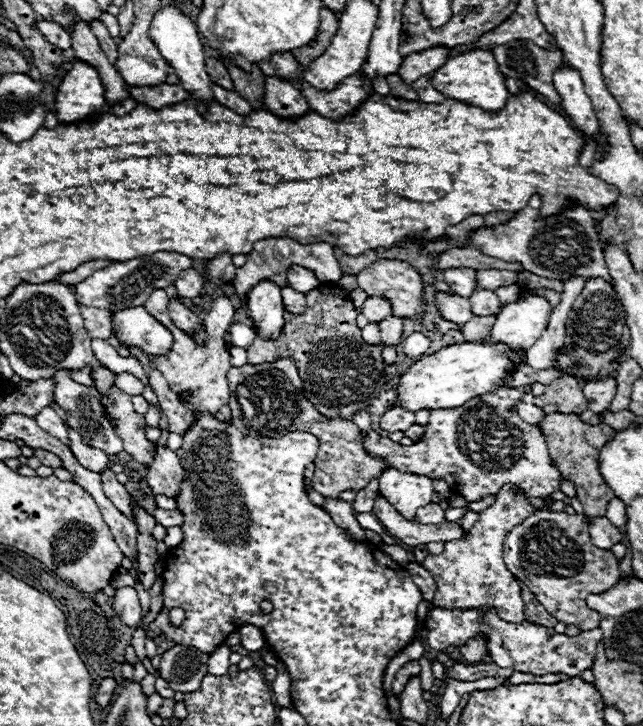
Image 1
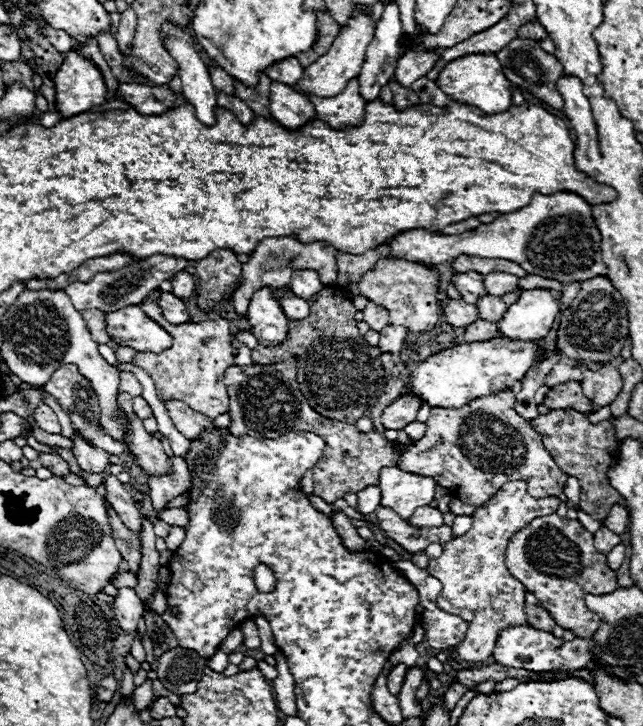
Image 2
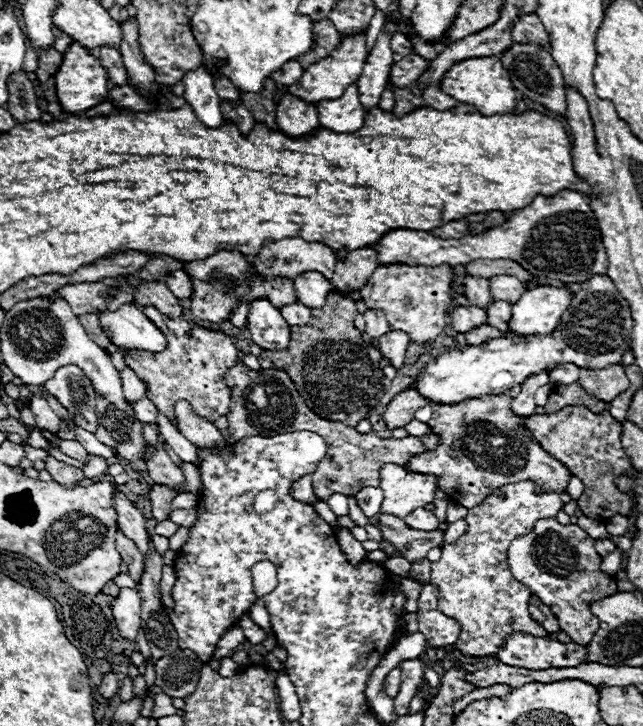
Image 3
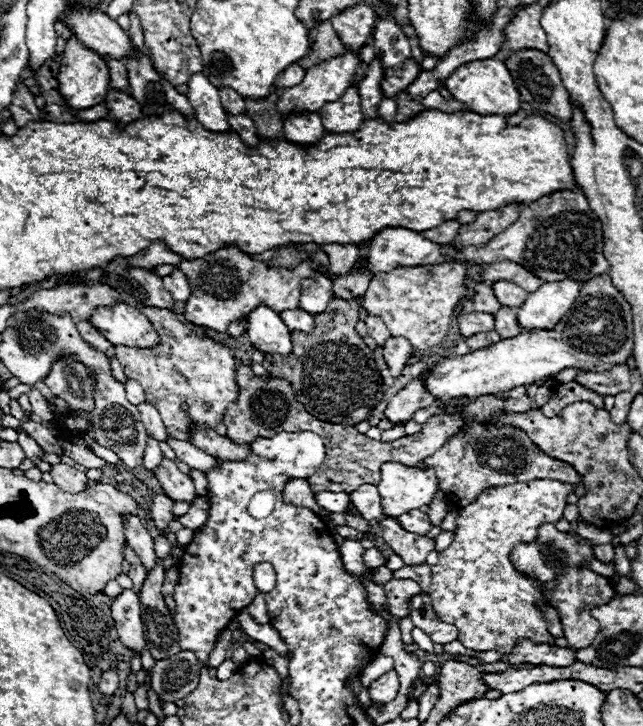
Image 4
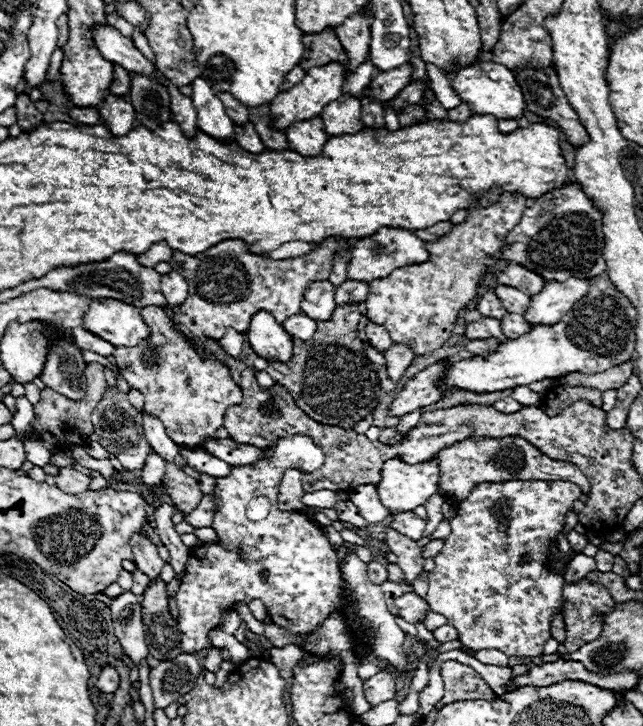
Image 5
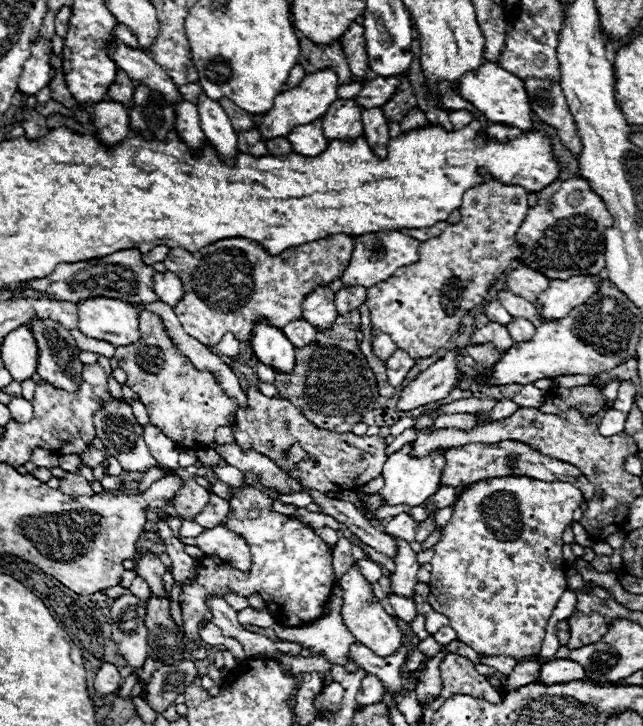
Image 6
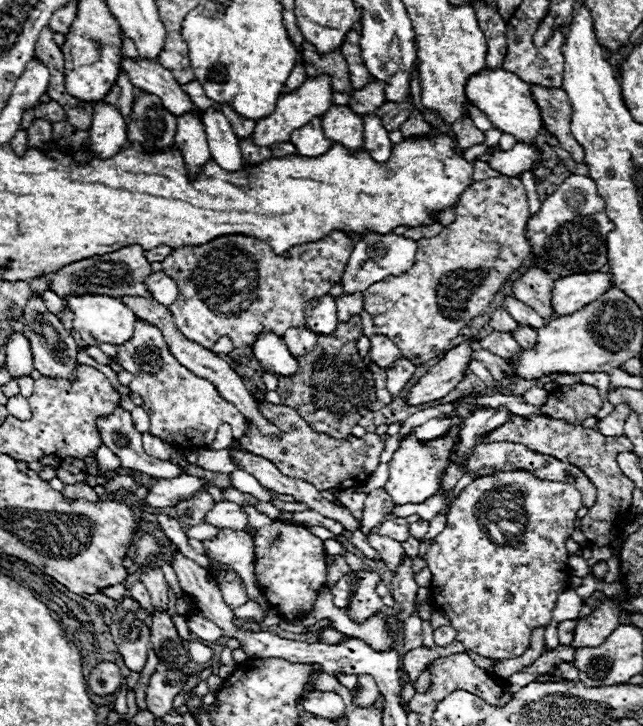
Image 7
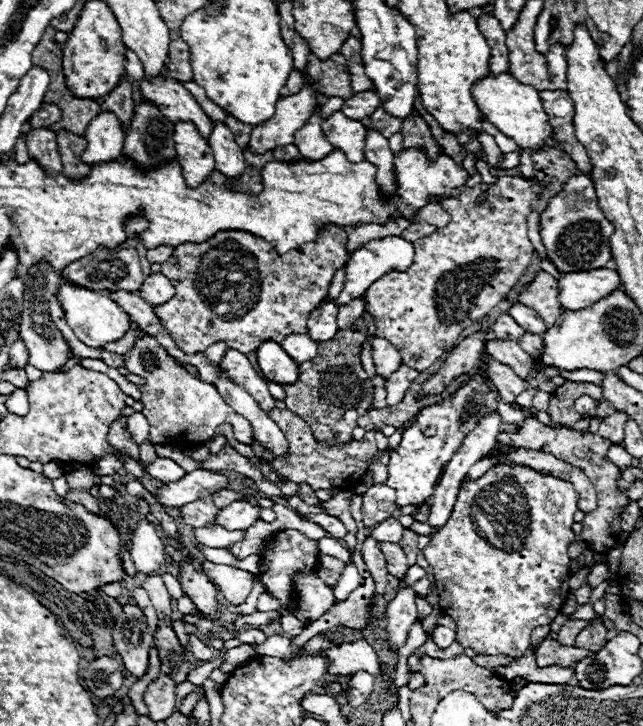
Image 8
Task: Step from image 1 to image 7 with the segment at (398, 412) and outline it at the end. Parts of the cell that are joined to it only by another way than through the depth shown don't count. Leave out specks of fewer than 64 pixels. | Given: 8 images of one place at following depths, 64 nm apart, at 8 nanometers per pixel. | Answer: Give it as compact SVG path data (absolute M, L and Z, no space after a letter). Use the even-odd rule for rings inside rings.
M472 340L462 342L460 346L448 350L444 358L432 366L408 392L406 404L408 406L420 406L432 400L444 398L456 384L464 378L464 368L468 366L468 360L472 358Z

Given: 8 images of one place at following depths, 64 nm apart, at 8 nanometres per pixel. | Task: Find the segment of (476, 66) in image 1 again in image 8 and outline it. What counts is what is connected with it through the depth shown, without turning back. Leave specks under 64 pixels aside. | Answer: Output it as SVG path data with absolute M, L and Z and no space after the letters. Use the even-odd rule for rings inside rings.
M504 72L500 76L490 74L484 80L476 82L476 86L472 86L472 98L476 100L480 112L502 134L506 134L512 140L516 140L516 144L520 148L538 150L540 146L544 146L544 140L552 136L552 128L548 124L548 116L544 114L544 108L542 108L542 100L538 96L538 90L532 88L532 86L524 86L522 82L518 82L508 72Z

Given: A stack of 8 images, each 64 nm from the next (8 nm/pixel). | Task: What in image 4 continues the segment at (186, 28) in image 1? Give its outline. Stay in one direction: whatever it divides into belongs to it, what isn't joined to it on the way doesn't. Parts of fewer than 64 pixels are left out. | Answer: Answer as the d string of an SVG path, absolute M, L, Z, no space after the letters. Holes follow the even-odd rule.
M194 74L186 84L188 84L186 96L194 108L196 120L200 120L200 124L206 130L226 132L230 124L226 122L226 112L220 104L218 88L204 74Z

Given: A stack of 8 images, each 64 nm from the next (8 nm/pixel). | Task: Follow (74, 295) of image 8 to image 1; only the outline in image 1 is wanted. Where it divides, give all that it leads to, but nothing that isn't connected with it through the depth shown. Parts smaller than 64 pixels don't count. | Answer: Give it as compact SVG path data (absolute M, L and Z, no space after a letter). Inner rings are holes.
M144 306L124 308L112 318L114 336L122 344L134 344L150 356L164 356L174 346L174 336Z

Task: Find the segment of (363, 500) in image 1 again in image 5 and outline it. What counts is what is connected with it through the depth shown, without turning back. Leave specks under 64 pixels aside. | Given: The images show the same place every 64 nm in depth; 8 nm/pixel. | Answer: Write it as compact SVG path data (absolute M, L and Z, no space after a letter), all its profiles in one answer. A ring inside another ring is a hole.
M364 484L356 490L352 490L350 500L356 504L356 508L360 508L360 514L372 524L382 522L386 516L390 516L388 508L384 508L380 504L378 494L376 494L376 486L372 486L372 484Z

